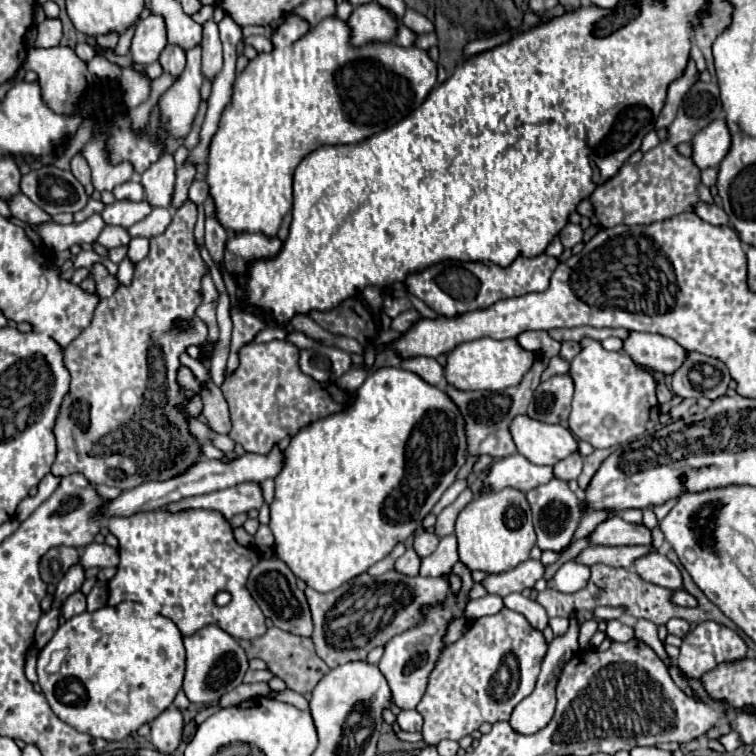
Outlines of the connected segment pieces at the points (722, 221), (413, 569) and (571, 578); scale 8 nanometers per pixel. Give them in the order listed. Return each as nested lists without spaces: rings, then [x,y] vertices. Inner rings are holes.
[[[699,202],[699,204],[695,206],[695,214],[697,214],[701,220],[709,222],[709,224],[715,224],[715,226],[731,226],[729,216],[725,214],[725,210],[719,208],[719,206],[715,206],[715,204]]]
[[[409,546],[407,552],[395,562],[395,570],[407,576],[417,576],[419,574],[419,566],[421,566],[421,558],[417,556],[417,552]]]
[[[569,560],[565,564],[561,564],[561,568],[555,572],[553,576],[553,590],[557,592],[565,592],[565,594],[573,594],[581,588],[587,586],[589,582],[589,566],[579,564],[577,560]]]

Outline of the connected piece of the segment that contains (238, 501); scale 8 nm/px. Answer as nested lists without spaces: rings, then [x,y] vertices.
[[[243,482],[225,490],[217,490],[213,494],[203,494],[201,498],[185,498],[185,502],[173,502],[173,506],[165,506],[167,512],[183,512],[183,510],[213,510],[223,514],[225,520],[241,512],[249,512],[251,508],[261,508],[261,486],[257,482]]]

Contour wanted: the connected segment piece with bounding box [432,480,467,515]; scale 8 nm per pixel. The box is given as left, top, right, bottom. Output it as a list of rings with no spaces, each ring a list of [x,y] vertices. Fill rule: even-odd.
[[[456,480],[442,495],[439,502],[434,506],[432,512],[438,515],[446,506],[455,501],[457,496],[467,488],[466,480]]]

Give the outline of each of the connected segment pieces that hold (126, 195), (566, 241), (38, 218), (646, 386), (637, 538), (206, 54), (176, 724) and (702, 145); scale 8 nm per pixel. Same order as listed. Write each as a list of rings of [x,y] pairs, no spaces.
[[[129,180],[129,182],[121,184],[121,186],[117,186],[113,190],[113,194],[115,194],[117,200],[135,200],[135,202],[139,202],[139,200],[145,198],[145,190],[137,180]]]
[[[569,222],[569,224],[561,230],[559,238],[561,238],[563,248],[573,248],[577,242],[581,242],[581,240],[583,240],[583,230],[581,230],[581,226],[577,226],[577,224],[571,224],[571,222]]]
[[[17,194],[13,196],[9,202],[9,208],[11,208],[11,214],[25,222],[25,224],[31,224],[31,226],[41,226],[45,222],[51,222],[51,216],[45,214],[45,210],[41,210],[37,204],[33,204],[25,194]]]
[[[581,338],[581,354],[571,360],[569,364],[569,374],[575,382],[575,396],[573,396],[573,406],[571,406],[571,416],[569,416],[569,430],[577,440],[589,442],[593,448],[611,448],[619,446],[623,442],[641,438],[659,420],[659,402],[655,398],[655,380],[649,370],[633,364],[633,360],[627,354],[621,352],[609,352],[601,346],[601,342],[593,338]]]
[[[615,516],[601,522],[595,532],[591,532],[591,540],[603,546],[619,546],[619,544],[651,544],[651,530],[643,524],[629,524],[623,518]]]
[[[213,20],[203,24],[203,62],[201,62],[201,74],[205,80],[213,82],[213,78],[221,72],[223,56],[221,56],[221,40],[219,30]]]
[[[171,706],[151,722],[151,742],[159,752],[171,754],[177,750],[181,742],[181,730],[183,714],[179,708]]]
[[[713,120],[693,138],[693,160],[703,170],[719,166],[731,146],[731,134],[725,120]]]

